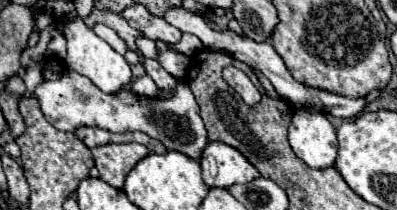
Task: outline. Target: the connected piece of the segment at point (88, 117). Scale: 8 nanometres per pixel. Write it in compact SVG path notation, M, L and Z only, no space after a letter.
M66 70L62 78L52 82L42 82L36 88L36 98L48 122L58 130L76 130L80 126L96 126L110 132L144 132L150 138L162 142L168 150L186 154L198 160L208 144L208 132L204 128L198 102L188 84L178 82L172 94L158 94L152 98L136 96L132 90L118 90L114 94L102 92L90 78Z

